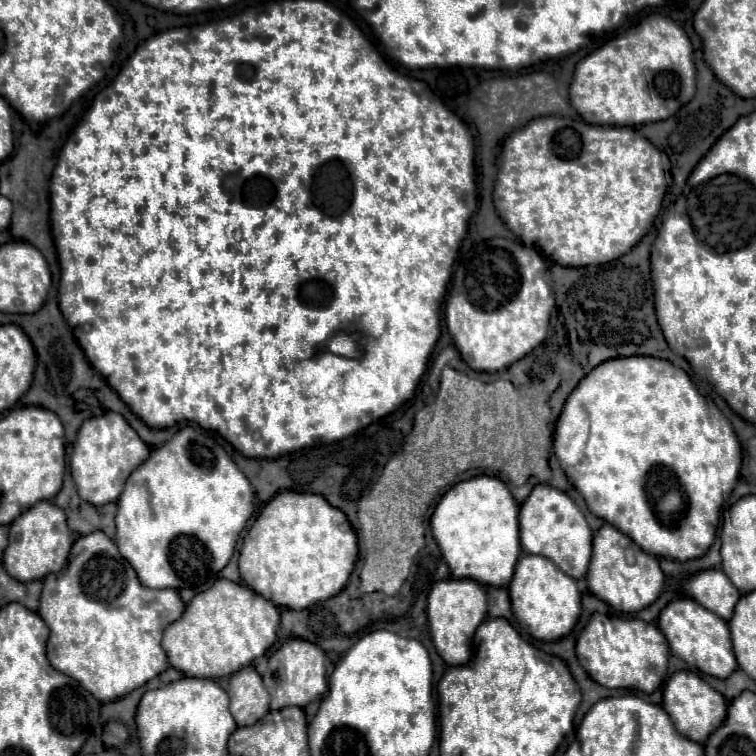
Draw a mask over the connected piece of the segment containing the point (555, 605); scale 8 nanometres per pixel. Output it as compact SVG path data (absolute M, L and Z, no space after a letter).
M524 554L516 564L508 592L518 626L538 640L550 642L566 636L580 616L580 590L576 580L560 572L560 568L544 556Z

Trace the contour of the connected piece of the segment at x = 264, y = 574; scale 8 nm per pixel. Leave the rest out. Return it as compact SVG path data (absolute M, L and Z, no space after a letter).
M282 490L278 492L260 512L256 522L250 526L244 544L240 548L240 576L242 580L266 600L272 600L276 606L304 610L314 602L328 600L336 596L348 582L348 576L354 568L358 556L356 534L340 508L328 504L328 500L320 494L312 492L296 492Z

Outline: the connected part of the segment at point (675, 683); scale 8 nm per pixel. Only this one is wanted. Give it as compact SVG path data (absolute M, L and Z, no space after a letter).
M678 670L674 672L668 682L664 684L664 702L662 708L668 712L672 724L676 730L694 740L694 742L704 742L722 722L724 722L724 712L726 712L726 698L716 692L710 684L706 684L696 672L690 670Z

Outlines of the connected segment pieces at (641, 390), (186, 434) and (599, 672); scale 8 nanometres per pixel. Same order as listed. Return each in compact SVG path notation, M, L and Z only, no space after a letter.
M652 356L612 358L588 372L564 402L554 430L554 452L592 514L632 536L644 552L682 562L702 556L712 546L720 510L742 462L732 425L712 399L698 391L682 368Z
M184 426L168 442L152 448L148 460L144 460L128 478L128 484L118 498L116 546L136 568L144 586L176 590L196 588L216 576L232 558L240 532L254 512L252 498L254 490L250 482L216 440L192 426Z
M594 612L576 640L576 656L600 686L654 692L664 680L670 650L664 634L652 622Z

